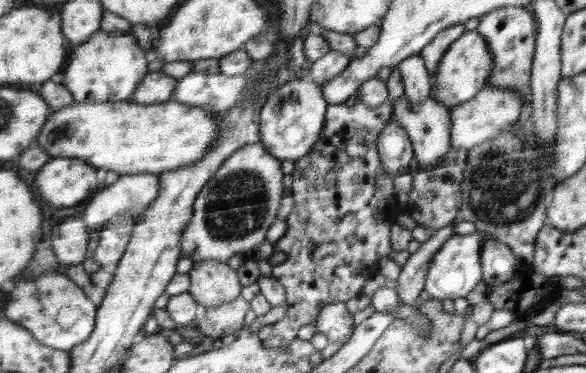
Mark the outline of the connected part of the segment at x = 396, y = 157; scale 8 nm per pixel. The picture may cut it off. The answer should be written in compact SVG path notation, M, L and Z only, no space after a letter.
M393 115L380 132L378 149L379 158L382 159L383 166L387 167L387 173L391 177L406 173L410 161L414 159L408 133L397 124Z

